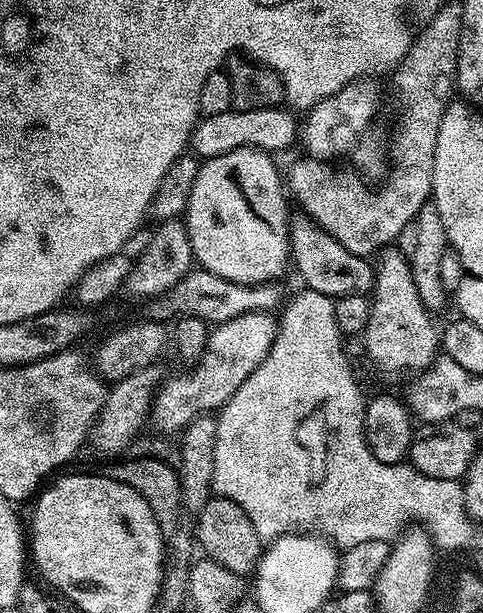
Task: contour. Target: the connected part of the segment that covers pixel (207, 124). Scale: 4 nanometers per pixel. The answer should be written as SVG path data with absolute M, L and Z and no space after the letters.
M287 107L267 108L266 110L242 110L214 114L203 117L192 129L190 137L191 155L201 161L215 156L225 156L239 148L261 148L263 152L277 154L283 148L288 148L298 140L298 120Z

